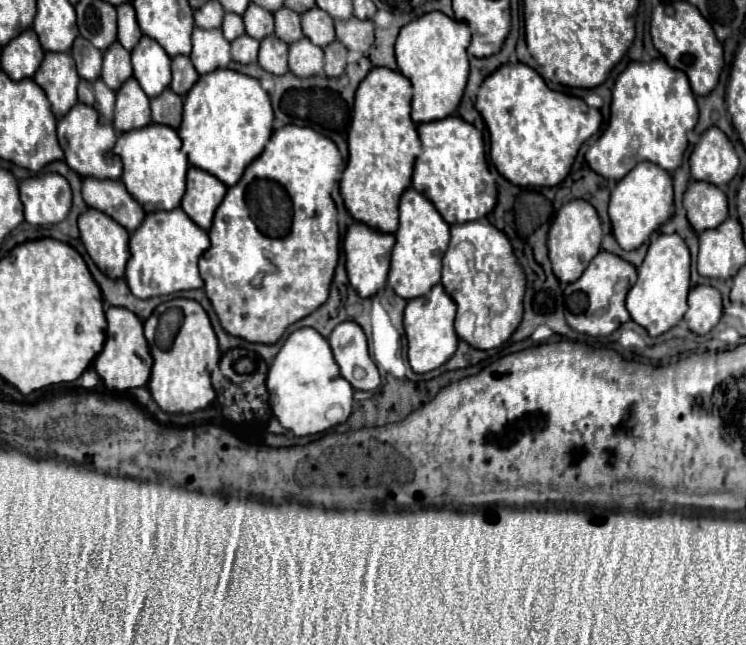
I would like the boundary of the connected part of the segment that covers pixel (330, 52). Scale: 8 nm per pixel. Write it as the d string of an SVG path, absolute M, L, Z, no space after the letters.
M334 41L324 49L324 75L326 77L340 77L340 73L344 73L346 67L346 55L348 49Z

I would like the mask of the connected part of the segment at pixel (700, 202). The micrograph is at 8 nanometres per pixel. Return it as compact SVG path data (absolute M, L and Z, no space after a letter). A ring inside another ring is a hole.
M692 181L684 193L688 221L696 233L714 229L728 217L726 195L706 181Z

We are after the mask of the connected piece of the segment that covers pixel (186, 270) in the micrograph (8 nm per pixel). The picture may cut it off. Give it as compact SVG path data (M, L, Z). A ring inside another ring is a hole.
M180 207L172 211L148 213L142 225L130 235L126 283L130 285L130 291L142 299L200 289L204 287L204 281L198 273L198 259L208 247L208 233L200 229Z

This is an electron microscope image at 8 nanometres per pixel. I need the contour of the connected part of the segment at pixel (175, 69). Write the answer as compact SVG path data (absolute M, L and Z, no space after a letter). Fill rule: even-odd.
M186 55L174 57L172 59L172 83L170 83L170 89L174 93L178 93L178 95L186 95L196 81L198 81L198 73L196 73L192 61Z

